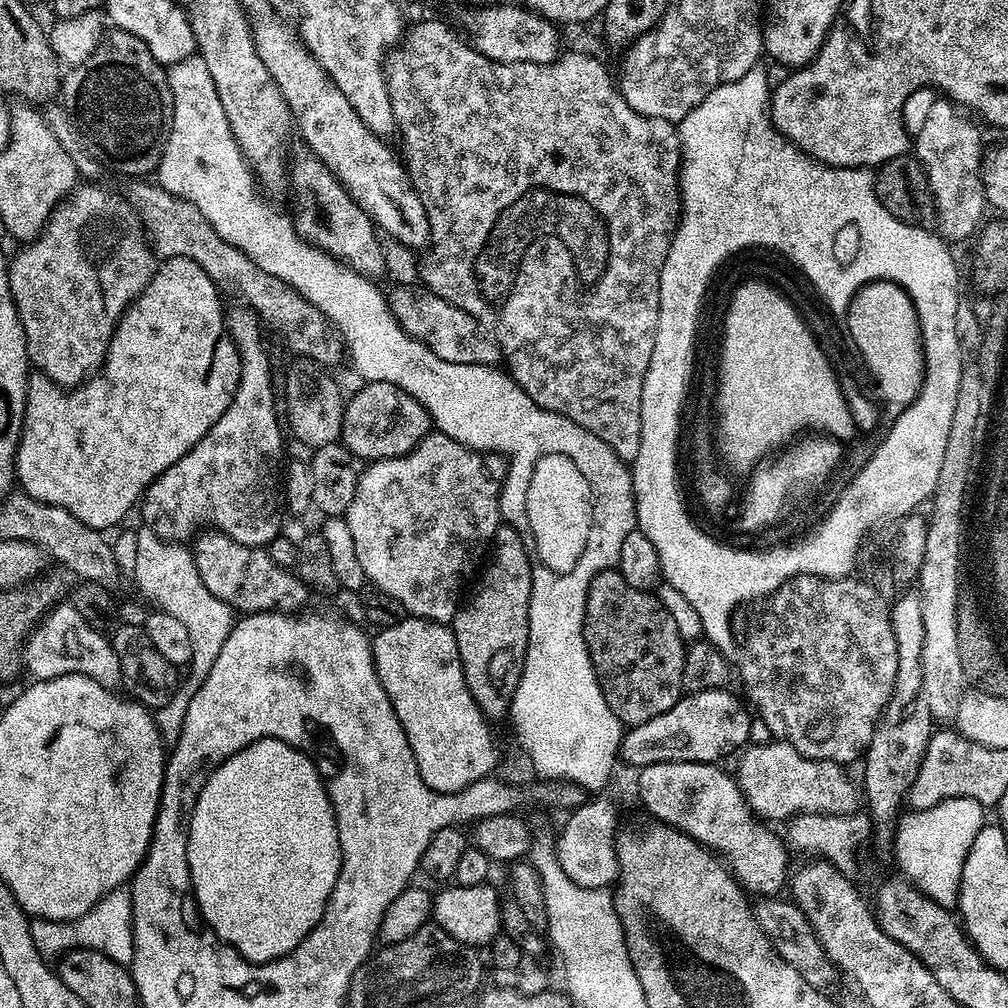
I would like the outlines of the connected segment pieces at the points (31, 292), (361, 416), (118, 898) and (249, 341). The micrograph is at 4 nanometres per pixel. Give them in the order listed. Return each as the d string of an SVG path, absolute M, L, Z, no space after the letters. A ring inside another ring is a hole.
M84 182L73 188L71 193L65 196L60 201L59 206L52 211L52 217L45 224L44 231L36 239L27 241L21 247L24 249L16 257L13 255L8 265L8 281L12 291L12 301L16 304L16 309L22 322L22 330L26 334L28 363L35 366L43 376L50 378L53 382L60 385L61 388L67 389L75 388L76 385L84 383L89 376L99 372L100 365L104 362L104 355L107 354L108 347L112 341L116 323L119 322L120 317L124 315L124 311L135 300L139 292L152 281L152 276L156 273L158 267L157 257L147 243L128 244L128 224L124 221L124 208L126 212L125 201L121 197L120 201L114 193L107 192L106 189L99 188L98 185L92 183L96 182Z
M377 380L365 383L360 387L364 388L358 389L353 396L347 397L340 440L361 462L389 460L390 458L405 456L407 452L413 452L426 439L428 433L433 431L434 425L428 411L410 394L406 394L406 390L402 390L390 382L378 382Z
M127 887L116 888L100 899L86 914L76 920L33 919L30 922L34 946L44 959L54 960L72 948L96 949L112 961L129 965L133 958L132 916L124 916L124 904L132 904L132 893Z
M229 307L226 312L228 333L240 355L238 386L226 414L222 414L222 418L218 418L218 422L210 426L207 434L185 456L178 458L174 466L167 468L144 491L142 497L143 523L164 540L188 542L201 531L202 526L211 526L215 531L234 538L234 542L242 542L251 548L262 548L271 545L271 540L280 532L280 508L276 505L276 499L281 499L282 492L279 487L276 489L276 483L279 485L282 480L280 455L284 452L285 433L282 431L281 421L280 424L276 421L278 388L277 385L276 388L272 385L272 364L268 361L264 336L260 333L261 321L251 308L239 307Z

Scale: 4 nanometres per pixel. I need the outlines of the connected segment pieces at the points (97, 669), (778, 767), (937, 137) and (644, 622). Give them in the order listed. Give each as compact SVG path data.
M70 602L58 604L28 633L28 639L24 642L22 653L23 667L26 669L26 672L32 675L31 679L33 681L53 680L59 676L78 674L98 682L104 688L119 689L121 682L118 654L114 654L112 641L107 635L103 636L104 634L101 629L94 628L88 624L86 618L82 618L82 614L78 614L78 610L74 610L74 606Z
M769 739L769 744L745 747L739 753L740 765L734 771L744 800L759 819L791 821L801 812L818 814L851 814L861 807L862 792L847 776L845 769L834 762L811 760L784 740Z
M939 99L929 106L920 129L917 132L915 129L914 155L928 176L928 185L936 203L939 235L948 242L971 241L977 235L986 213L980 177L980 162L984 158L986 144L980 141L979 130L963 116L965 113L953 101Z
M616 568L599 572L590 582L584 615L584 641L602 694L621 725L633 726L649 722L670 710L682 697L682 666L686 641L678 634L678 626L674 626L674 618L670 618L666 606L662 606L659 595L630 586Z

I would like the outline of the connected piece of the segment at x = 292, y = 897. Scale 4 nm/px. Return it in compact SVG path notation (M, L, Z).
M267 736L264 740L259 740L238 750L238 754L226 758L226 762L219 764L210 774L206 786L202 786L202 790L198 794L192 817L188 819L188 879L204 923L211 928L212 933L223 944L229 944L249 964L269 964L271 960L277 960L290 954L308 937L310 930L314 930L314 926L318 926L318 922L326 910L339 873L340 843L338 842L336 815L328 797L326 781L316 769L316 763L309 758L306 752L277 740L275 736Z

